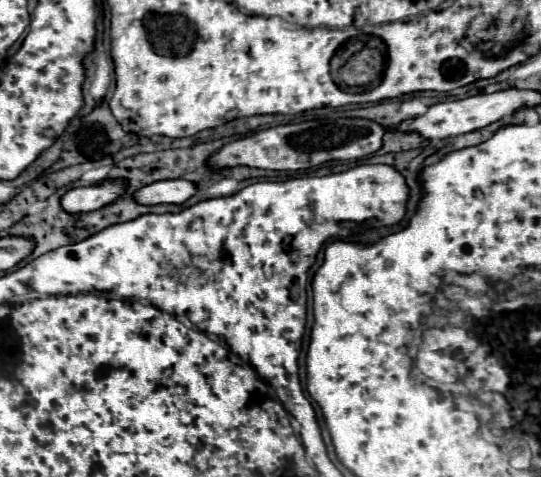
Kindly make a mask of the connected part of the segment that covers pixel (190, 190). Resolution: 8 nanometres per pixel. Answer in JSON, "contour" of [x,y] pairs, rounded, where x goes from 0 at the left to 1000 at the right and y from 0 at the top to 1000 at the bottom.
{"contour":[[[318,375],[318,379],[288,379],[281,388],[262,392],[248,405],[248,417],[262,430],[292,430],[292,426],[340,426],[355,409],[366,405],[362,384],[344,375]]]}

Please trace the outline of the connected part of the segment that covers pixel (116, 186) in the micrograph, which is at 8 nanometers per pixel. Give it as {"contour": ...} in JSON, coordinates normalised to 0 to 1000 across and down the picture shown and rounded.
{"contour":[[[203,375],[181,388],[129,396],[115,413],[115,434],[126,447],[163,447],[177,442],[185,434],[196,434],[200,426],[211,426],[229,400],[237,396],[237,375]]]}

